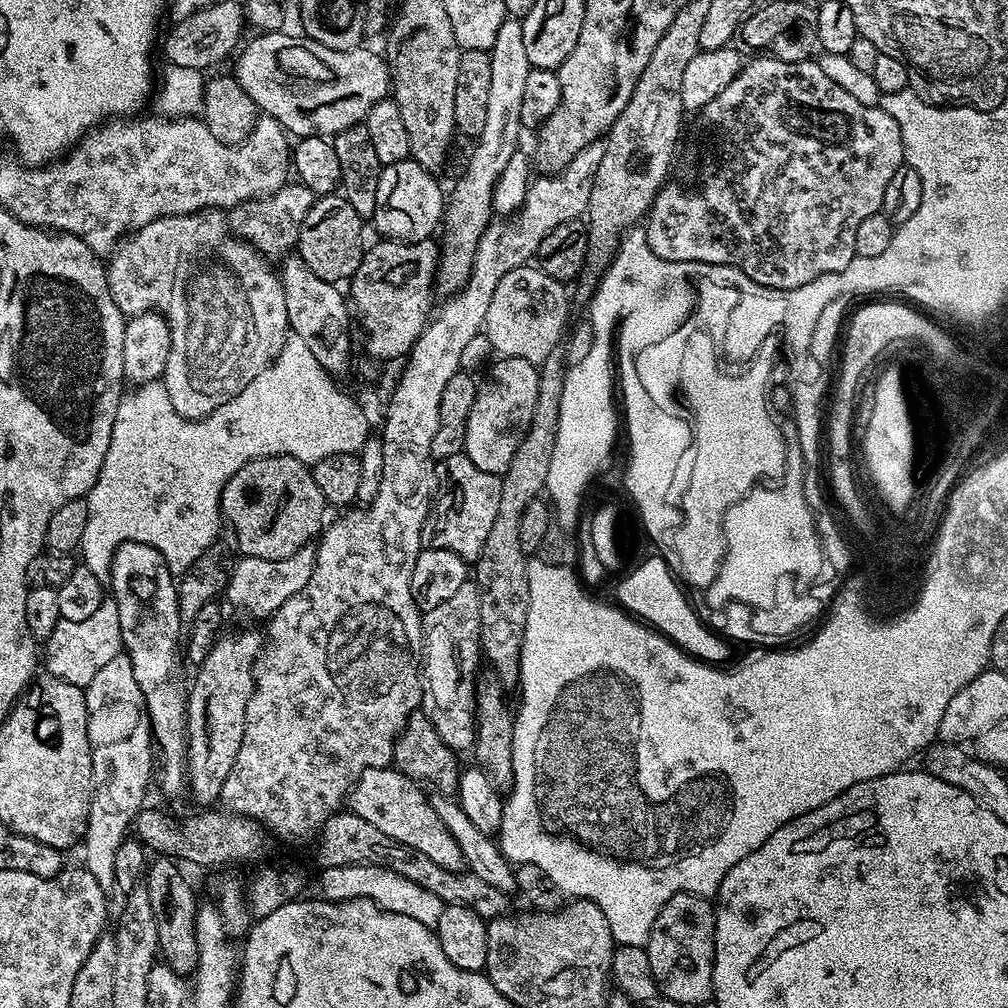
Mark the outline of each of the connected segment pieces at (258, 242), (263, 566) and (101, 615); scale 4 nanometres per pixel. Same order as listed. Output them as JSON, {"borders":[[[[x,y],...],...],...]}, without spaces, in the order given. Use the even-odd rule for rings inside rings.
{"borders":[[[[289,182],[274,194],[262,196],[259,200],[247,200],[227,209],[228,228],[241,240],[249,241],[265,260],[283,261],[299,245],[302,222],[306,222],[306,214],[317,198],[316,193],[311,192],[305,184]]],[[[309,546],[290,554],[290,558],[281,560],[267,560],[266,558],[254,558],[246,556],[237,559],[236,569],[230,572],[226,580],[226,595],[228,600],[236,608],[248,608],[252,616],[271,617],[276,612],[286,598],[290,598],[306,582],[310,582],[310,574],[314,570],[316,561],[315,547]]],[[[106,598],[102,605],[90,614],[85,621],[71,622],[70,619],[60,618],[58,625],[55,626],[53,633],[48,636],[45,641],[46,654],[43,653],[46,660],[45,671],[54,677],[62,678],[63,681],[70,682],[71,685],[78,685],[80,687],[87,687],[93,680],[94,676],[102,670],[103,666],[113,660],[114,657],[121,653],[123,644],[121,642],[121,618],[118,615],[118,606],[115,600]]]]}

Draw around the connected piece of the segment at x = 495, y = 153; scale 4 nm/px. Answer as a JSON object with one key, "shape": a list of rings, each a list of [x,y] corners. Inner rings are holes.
{"shape":[[[506,18],[494,37],[494,46],[490,50],[490,90],[486,101],[486,123],[482,134],[475,137],[472,157],[446,200],[442,233],[444,240],[439,241],[440,264],[436,268],[434,288],[437,293],[455,294],[463,288],[470,278],[474,266],[474,256],[482,234],[493,223],[492,199],[494,186],[506,162],[514,158],[521,147],[522,97],[526,86],[526,77],[530,75],[532,63],[526,58],[526,45],[522,43],[522,23],[516,18]]]}

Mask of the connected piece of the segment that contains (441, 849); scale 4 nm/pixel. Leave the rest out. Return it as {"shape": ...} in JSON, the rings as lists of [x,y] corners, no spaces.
{"shape":[[[395,767],[367,768],[356,779],[356,784],[348,793],[346,800],[350,811],[358,814],[358,818],[366,818],[382,834],[387,834],[406,846],[414,846],[414,850],[426,854],[430,862],[442,866],[442,870],[465,871],[464,855],[458,850],[458,842],[454,842],[454,834],[442,826],[442,818],[432,809],[431,799],[426,795],[425,789],[409,776],[403,776]]]}

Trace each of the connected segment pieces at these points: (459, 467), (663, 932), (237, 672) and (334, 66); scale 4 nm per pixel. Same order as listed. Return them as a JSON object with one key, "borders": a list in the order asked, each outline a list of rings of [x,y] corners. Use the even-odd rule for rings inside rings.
{"borders":[[[[463,452],[439,461],[436,464],[436,479],[436,495],[428,517],[424,519],[421,545],[424,548],[450,550],[464,561],[474,562],[486,538],[490,538],[490,526],[494,526],[498,502],[502,498],[502,479],[486,470],[478,470],[478,466],[474,466],[474,462],[470,462]]],[[[679,892],[664,903],[654,926],[648,932],[646,945],[650,970],[663,999],[682,1002],[686,1006],[712,1000],[715,929],[716,913],[705,897],[696,896],[692,892]]],[[[244,628],[241,632],[221,635],[220,639],[206,654],[204,661],[198,665],[196,677],[187,689],[187,781],[186,788],[200,806],[212,806],[220,800],[222,786],[226,786],[226,778],[230,770],[234,770],[234,758],[238,758],[238,749],[242,746],[242,734],[246,730],[246,702],[250,702],[250,694],[256,689],[256,660],[260,657],[260,649],[264,647],[264,636],[252,628]]],[[[288,30],[264,32],[257,35],[252,52],[244,56],[244,76],[239,77],[242,90],[250,94],[263,115],[272,116],[293,137],[338,135],[355,124],[363,124],[370,110],[379,100],[385,99],[392,88],[392,73],[387,59],[367,46],[350,50],[330,50],[303,34],[291,36]]]]}

